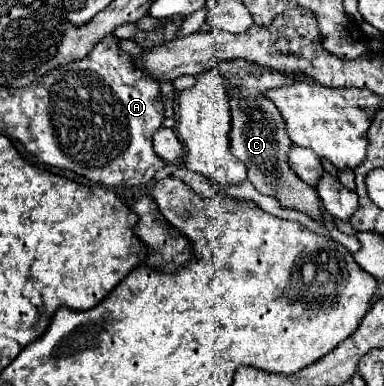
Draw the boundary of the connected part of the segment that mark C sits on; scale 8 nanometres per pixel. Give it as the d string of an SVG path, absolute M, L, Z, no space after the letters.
M225 61L215 67L225 77L225 87L229 93L231 105L231 153L247 167L247 179L255 185L255 189L263 195L273 195L281 207L301 211L309 215L313 221L323 225L323 211L317 191L311 185L305 185L289 169L289 149L293 141L285 133L285 119L277 113L277 107L265 93L277 85L293 85L297 81L305 81L309 77L301 77L299 73L273 73L273 69L261 69L261 65L251 65L249 61Z

